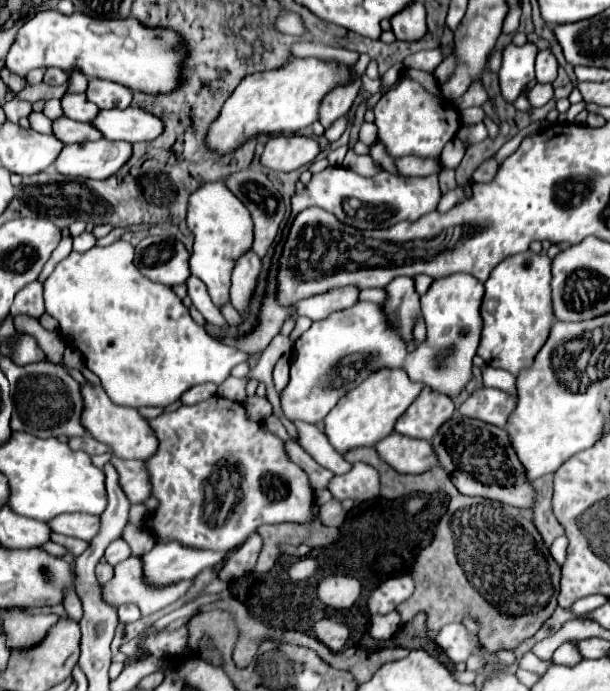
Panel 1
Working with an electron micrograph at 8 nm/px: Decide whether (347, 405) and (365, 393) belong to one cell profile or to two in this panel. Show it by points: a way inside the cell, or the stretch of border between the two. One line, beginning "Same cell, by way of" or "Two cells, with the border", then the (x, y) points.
Same cell, by way of (359, 401)

